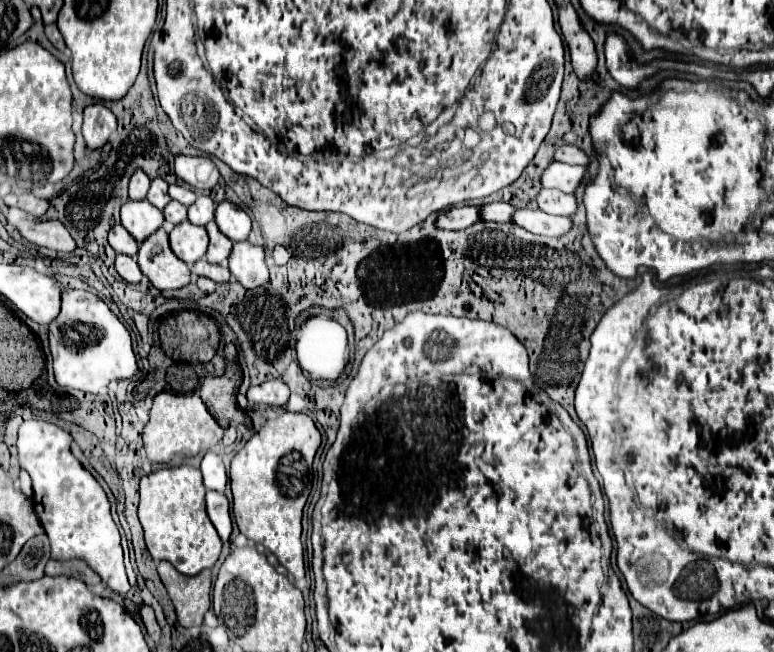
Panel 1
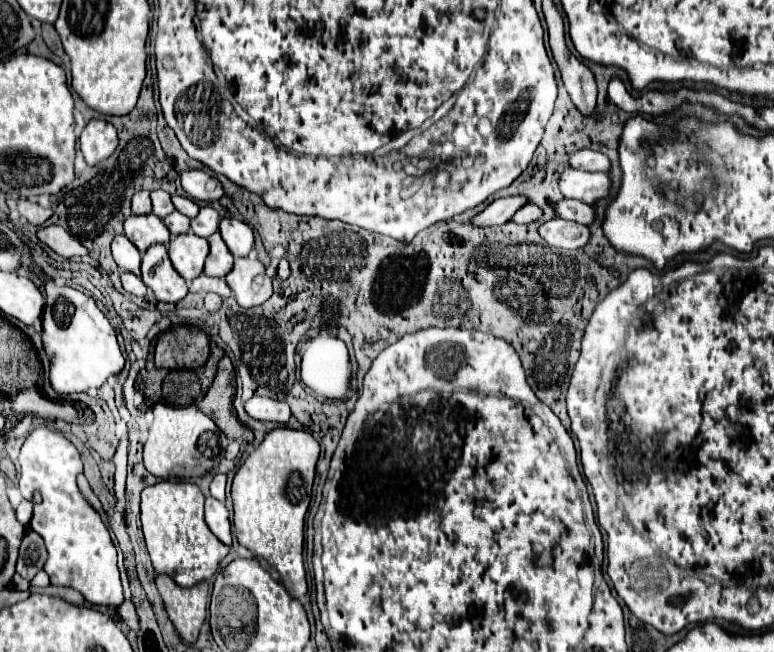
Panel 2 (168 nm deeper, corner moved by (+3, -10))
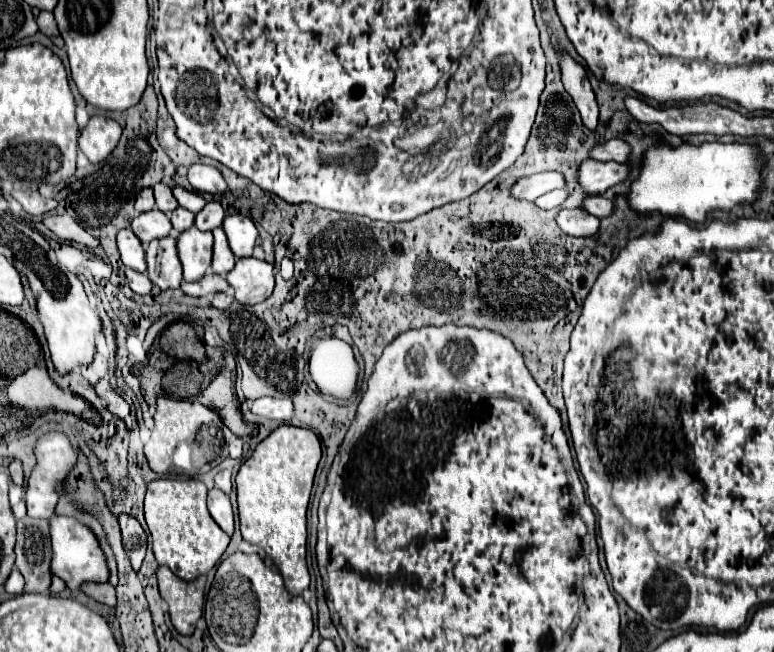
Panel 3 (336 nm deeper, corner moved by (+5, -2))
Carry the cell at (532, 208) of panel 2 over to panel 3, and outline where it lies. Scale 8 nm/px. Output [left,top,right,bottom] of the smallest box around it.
[535,189,567,209]

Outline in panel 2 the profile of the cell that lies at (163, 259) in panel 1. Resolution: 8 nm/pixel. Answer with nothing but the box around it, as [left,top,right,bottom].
[141,245,187,303]

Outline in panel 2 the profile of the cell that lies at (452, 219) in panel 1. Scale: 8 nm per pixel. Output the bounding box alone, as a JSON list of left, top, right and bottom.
[473,197,529,225]

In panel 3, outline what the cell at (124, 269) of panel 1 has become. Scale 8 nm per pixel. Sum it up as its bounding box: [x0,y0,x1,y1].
[125,269,151,295]

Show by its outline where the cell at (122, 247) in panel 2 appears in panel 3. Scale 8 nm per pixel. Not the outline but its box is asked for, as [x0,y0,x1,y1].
[117,229,147,273]

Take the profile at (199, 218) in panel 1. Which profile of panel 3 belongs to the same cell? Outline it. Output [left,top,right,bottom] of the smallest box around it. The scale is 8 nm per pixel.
[195,201,225,231]

